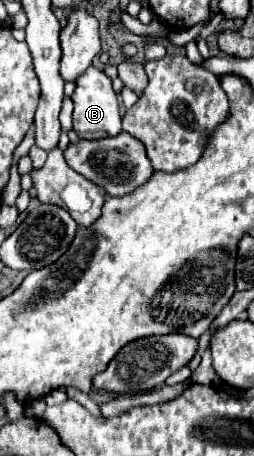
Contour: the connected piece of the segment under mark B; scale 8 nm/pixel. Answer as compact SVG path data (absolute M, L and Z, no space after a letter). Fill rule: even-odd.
M88 67L76 81L76 91L72 93L74 101L74 131L80 139L98 139L100 135L118 135L120 127L120 109L118 99L112 89L112 81L106 77L104 71L96 67Z

